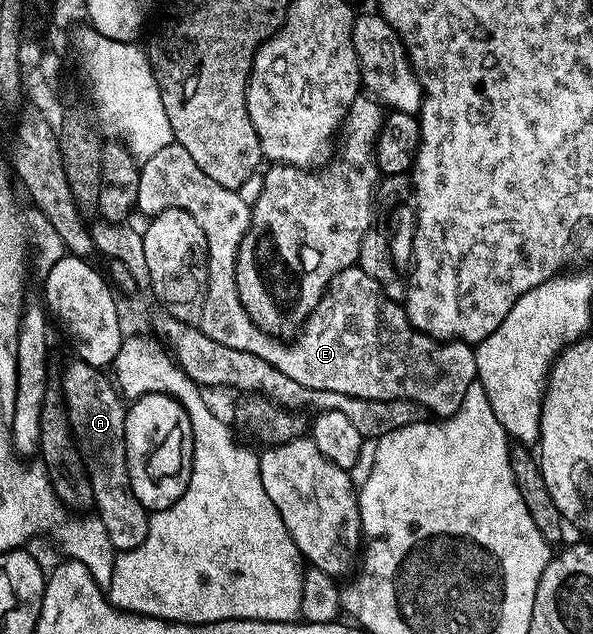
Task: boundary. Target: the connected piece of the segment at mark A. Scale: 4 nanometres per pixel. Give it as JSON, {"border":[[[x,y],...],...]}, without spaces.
{"border":[[[78,358],[72,361],[63,372],[61,400],[66,407],[71,430],[79,442],[83,461],[87,463],[98,518],[105,526],[109,542],[113,542],[116,553],[128,552],[145,542],[151,518],[149,510],[137,502],[137,494],[133,494],[133,486],[129,482],[125,446],[125,400],[104,369],[94,368]]]}

